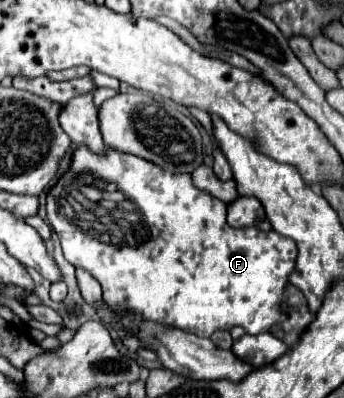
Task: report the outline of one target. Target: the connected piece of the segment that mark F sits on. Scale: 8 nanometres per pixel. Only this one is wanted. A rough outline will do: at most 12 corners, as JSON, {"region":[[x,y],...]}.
{"region":[[77,147],[47,193],[119,315],[287,321],[295,241],[187,173]]}

